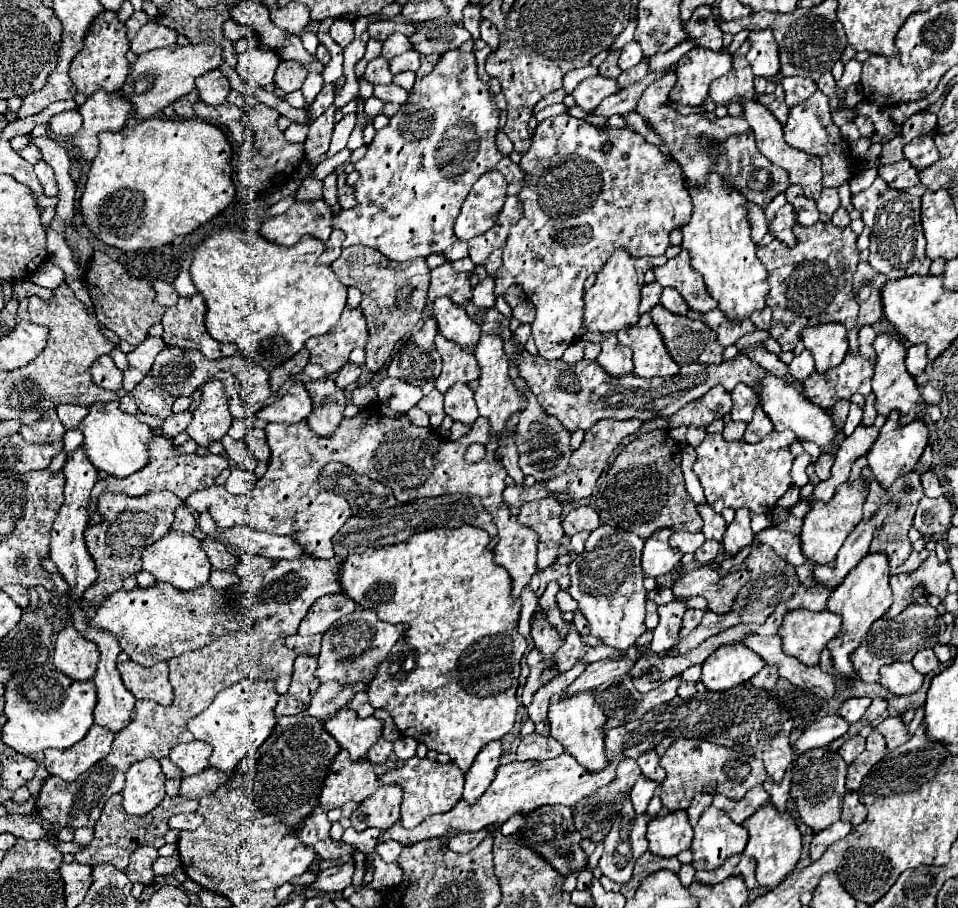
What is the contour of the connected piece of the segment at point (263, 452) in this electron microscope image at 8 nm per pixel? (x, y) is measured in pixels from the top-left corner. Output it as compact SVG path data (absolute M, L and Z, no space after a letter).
M253 427L249 431L249 435L245 437L245 443L247 443L247 447L251 449L251 453L255 455L257 461L263 461L263 463L269 461L269 445L265 441L265 431L263 429Z

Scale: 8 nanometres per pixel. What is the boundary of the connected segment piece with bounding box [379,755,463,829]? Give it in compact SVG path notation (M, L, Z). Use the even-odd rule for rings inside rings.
M417 755L401 761L397 765L391 765L379 779L379 786L395 784L403 789L403 807L401 807L401 825L405 829L417 827L425 817L435 813L447 813L459 803L463 793L463 773L455 763L437 763L431 759L419 759Z

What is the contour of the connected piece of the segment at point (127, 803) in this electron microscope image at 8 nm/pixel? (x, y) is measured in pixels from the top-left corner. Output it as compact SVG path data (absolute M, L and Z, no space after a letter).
M147 757L127 769L127 783L123 789L123 809L129 815L147 815L165 797L165 775L157 759Z

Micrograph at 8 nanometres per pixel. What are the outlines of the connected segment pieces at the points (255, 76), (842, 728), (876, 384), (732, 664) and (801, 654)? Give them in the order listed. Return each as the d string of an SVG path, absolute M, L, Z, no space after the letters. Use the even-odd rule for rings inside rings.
M263 47L247 49L245 53L239 55L239 76L251 85L265 87L273 83L273 75L279 63L281 63L279 55L269 49Z
M825 715L821 721L813 723L807 731L803 731L799 741L795 743L795 751L805 753L815 747L829 747L835 739L845 735L847 729L849 729L849 723L843 717Z
M893 333L877 335L873 347L877 351L877 363L875 363L875 375L873 375L873 393L877 395L877 401L875 401L877 413L887 417L891 411L899 411L901 413L899 423L907 425L919 415L919 405L921 405L919 403L921 401L921 393L919 393L913 377L905 369L907 349L905 349L903 341L899 337L895 337Z
M743 643L721 645L703 663L701 681L709 691L727 691L749 681L763 665L763 659Z
M795 609L789 611L779 629L779 637L783 639L783 651L805 665L819 665L819 655L827 647L827 643L839 633L841 619L823 609L823 611L807 611Z

